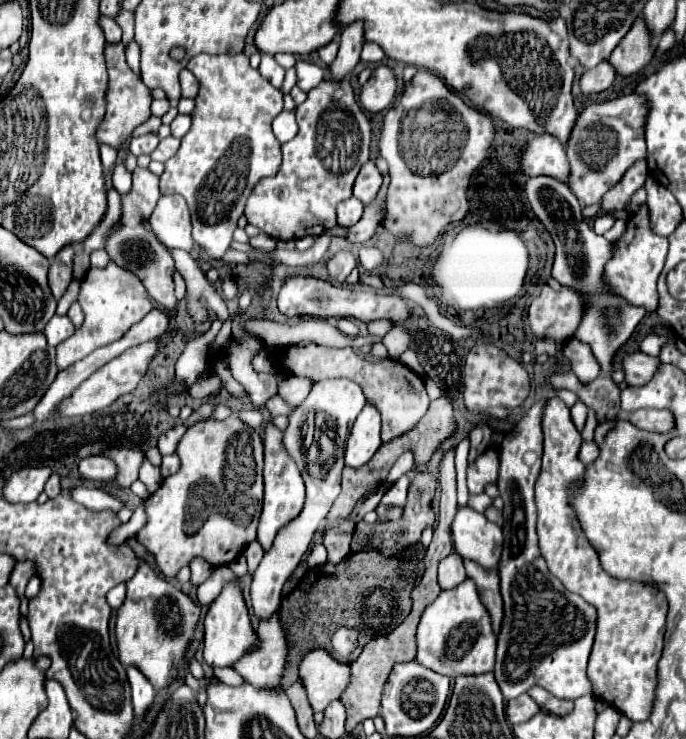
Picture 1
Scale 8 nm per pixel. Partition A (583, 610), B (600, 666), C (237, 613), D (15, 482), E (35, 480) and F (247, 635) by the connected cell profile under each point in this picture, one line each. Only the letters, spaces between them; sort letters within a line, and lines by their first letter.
A
B
C F
D E

